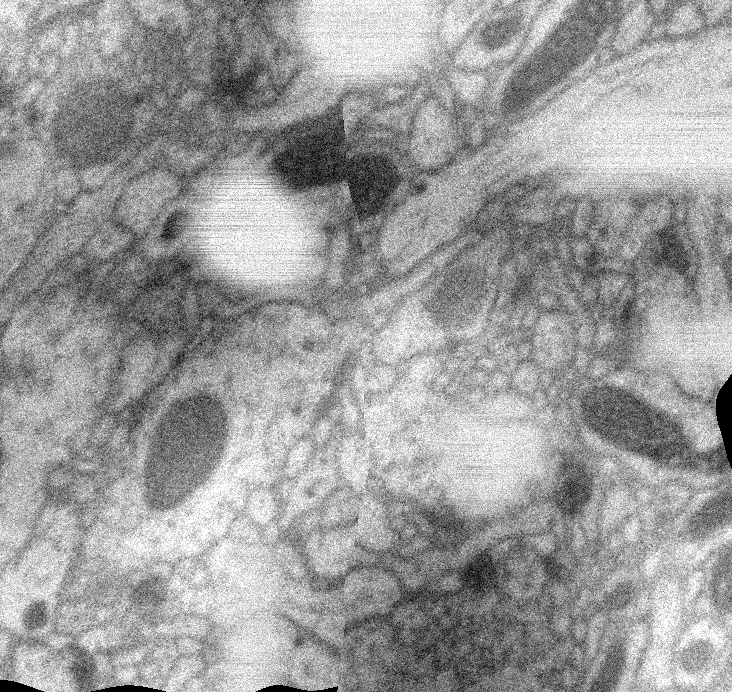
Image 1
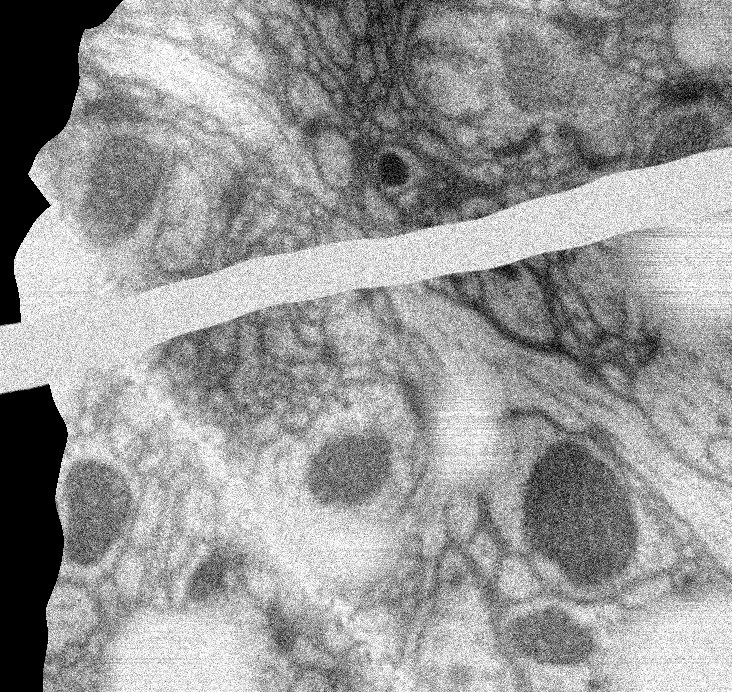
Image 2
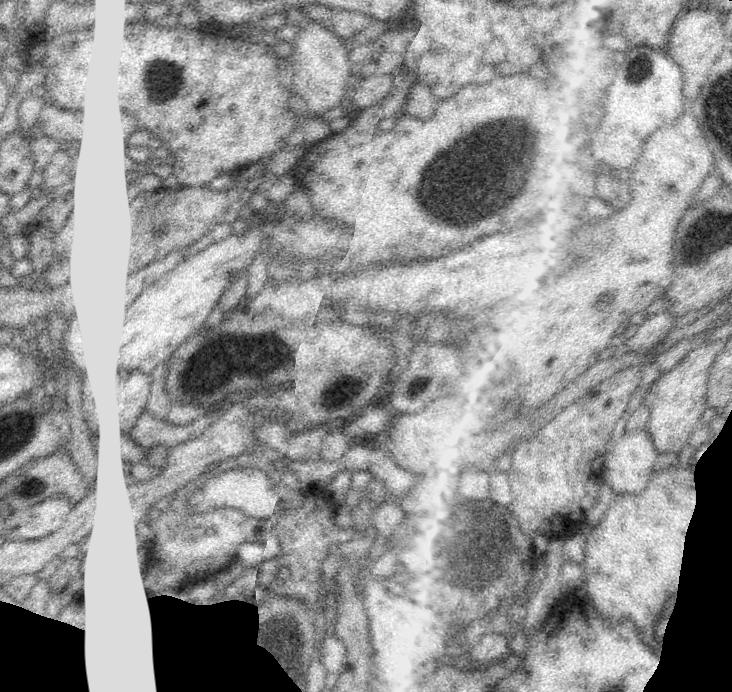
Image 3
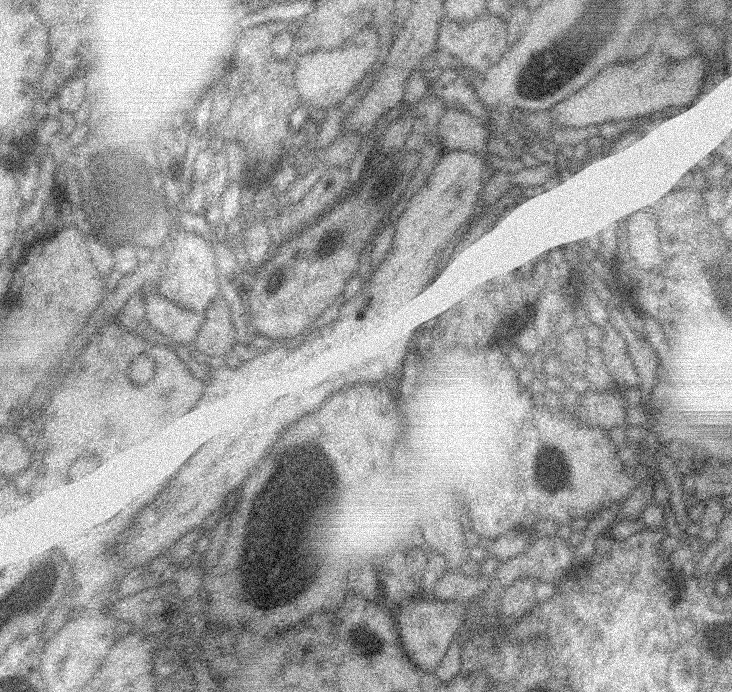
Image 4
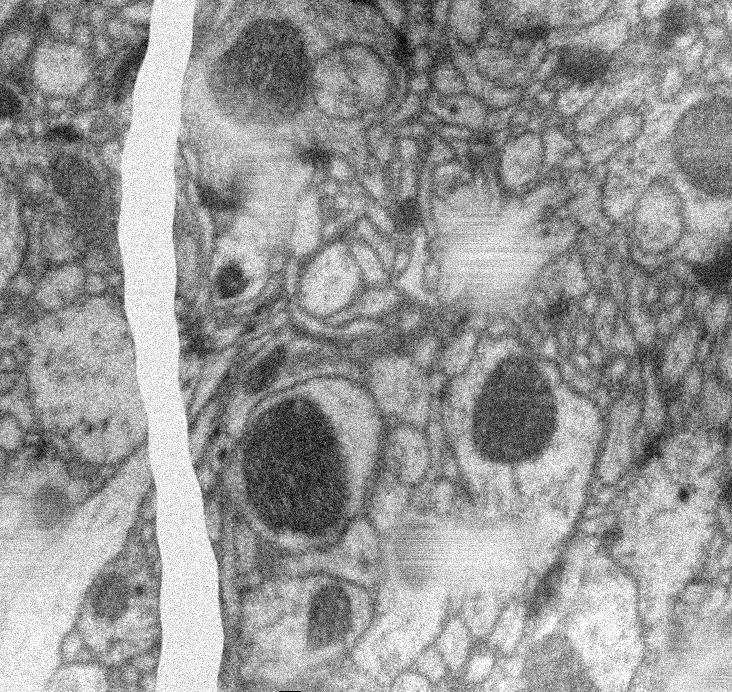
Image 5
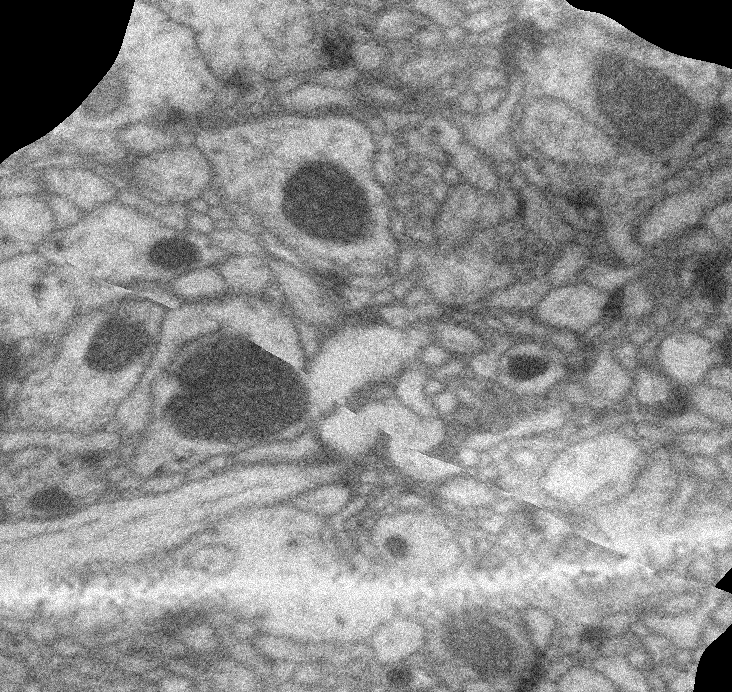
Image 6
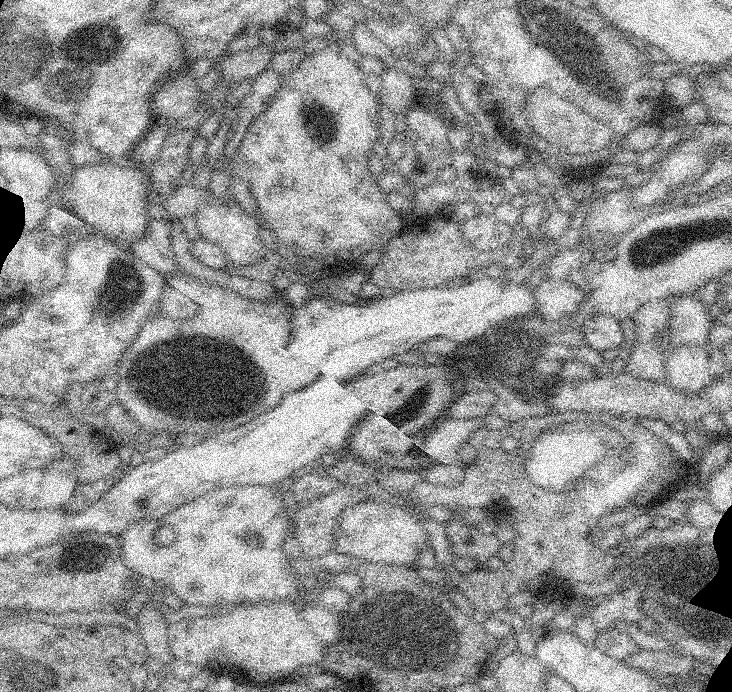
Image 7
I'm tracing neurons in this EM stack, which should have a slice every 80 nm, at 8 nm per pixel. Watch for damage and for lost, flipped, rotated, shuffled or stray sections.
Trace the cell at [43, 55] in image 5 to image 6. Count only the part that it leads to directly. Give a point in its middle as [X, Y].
[582, 686]

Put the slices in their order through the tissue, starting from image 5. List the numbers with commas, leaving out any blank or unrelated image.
5, 6, 2, 7, 4, 3, 1

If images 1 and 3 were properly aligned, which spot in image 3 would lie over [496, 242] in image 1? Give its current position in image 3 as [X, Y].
[51, 275]

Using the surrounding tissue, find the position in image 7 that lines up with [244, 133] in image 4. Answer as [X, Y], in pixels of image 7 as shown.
[521, 538]

